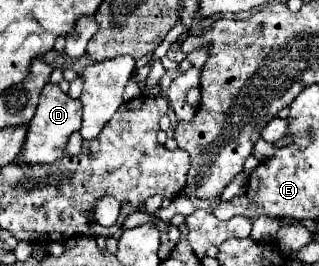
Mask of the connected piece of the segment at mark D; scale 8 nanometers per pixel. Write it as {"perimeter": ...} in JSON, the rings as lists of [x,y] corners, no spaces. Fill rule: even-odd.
{"perimeter":[[[56,83],[44,85],[40,99],[38,99],[38,109],[34,119],[28,125],[28,137],[24,143],[24,149],[20,153],[18,161],[24,163],[52,163],[64,155],[66,141],[68,137],[78,131],[82,125],[82,105],[78,99],[72,99],[70,95],[62,93]]]}

